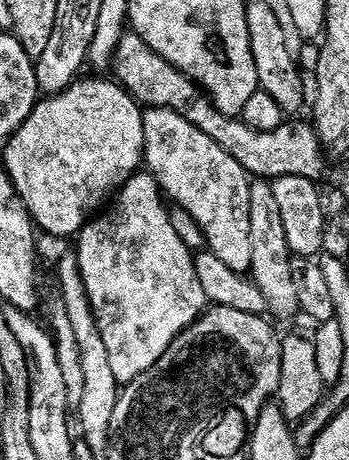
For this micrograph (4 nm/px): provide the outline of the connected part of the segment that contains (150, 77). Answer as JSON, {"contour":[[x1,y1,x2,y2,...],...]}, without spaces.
{"contour":[[128,32,123,36,123,43,119,46,119,53,113,63,113,74,120,86,144,108,153,106,168,106,184,118,189,120,209,140,221,144,241,168,247,170,248,175,255,180,274,180,281,176,301,176,319,180,323,174,323,158,325,151,319,142,319,134,314,125,299,120,291,120,273,132,261,132,245,125,239,118,226,118,210,98,200,90,196,82,189,76,182,74,169,60,157,56,141,36]]}

